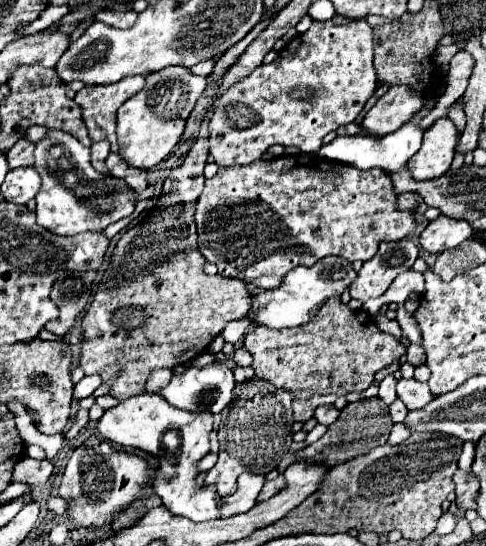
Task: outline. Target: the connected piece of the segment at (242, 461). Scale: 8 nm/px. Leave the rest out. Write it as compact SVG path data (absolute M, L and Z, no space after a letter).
M252 377L244 383L236 383L234 399L222 409L222 423L218 429L220 453L218 463L206 473L206 483L214 483L220 497L236 491L236 481L244 471L266 475L276 469L292 445L292 401L294 395L288 389L276 387L264 379Z

